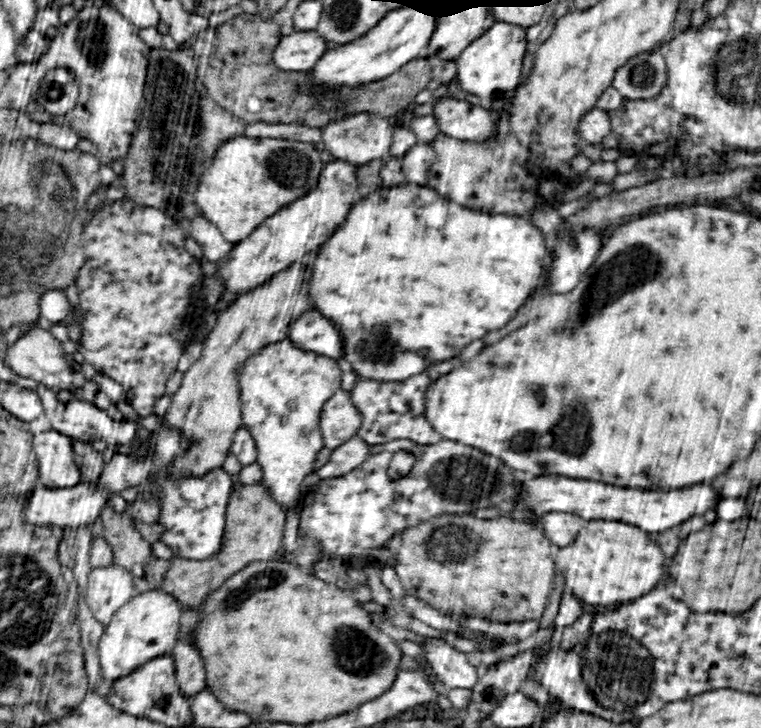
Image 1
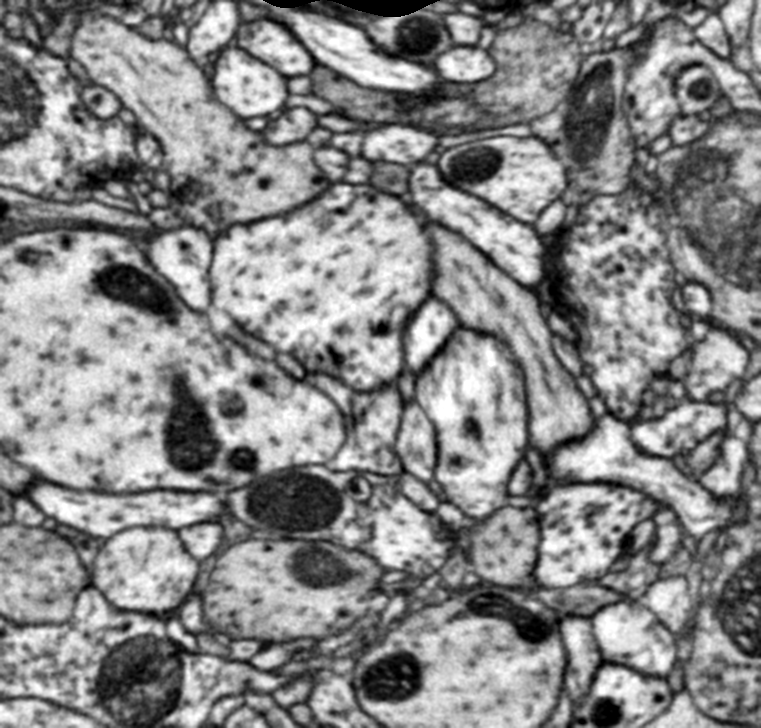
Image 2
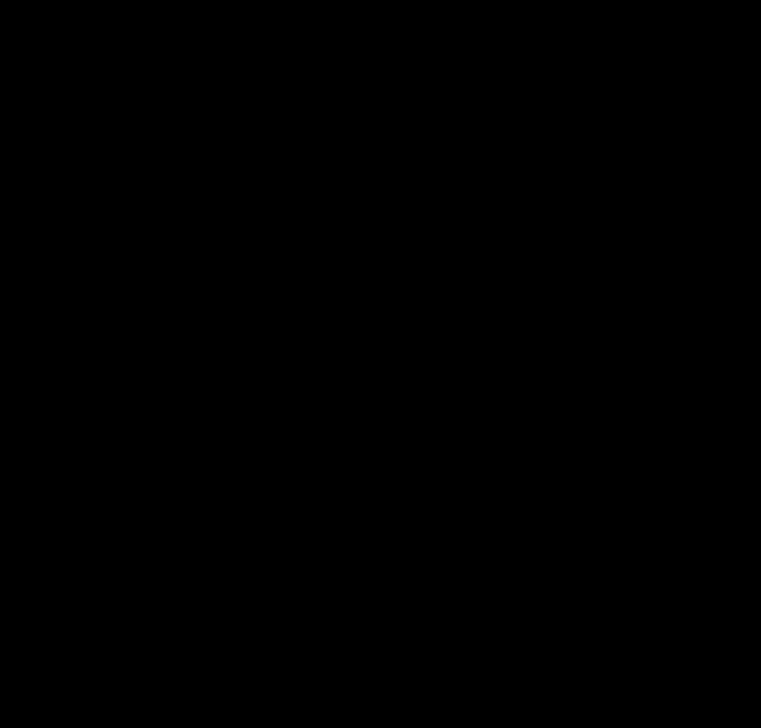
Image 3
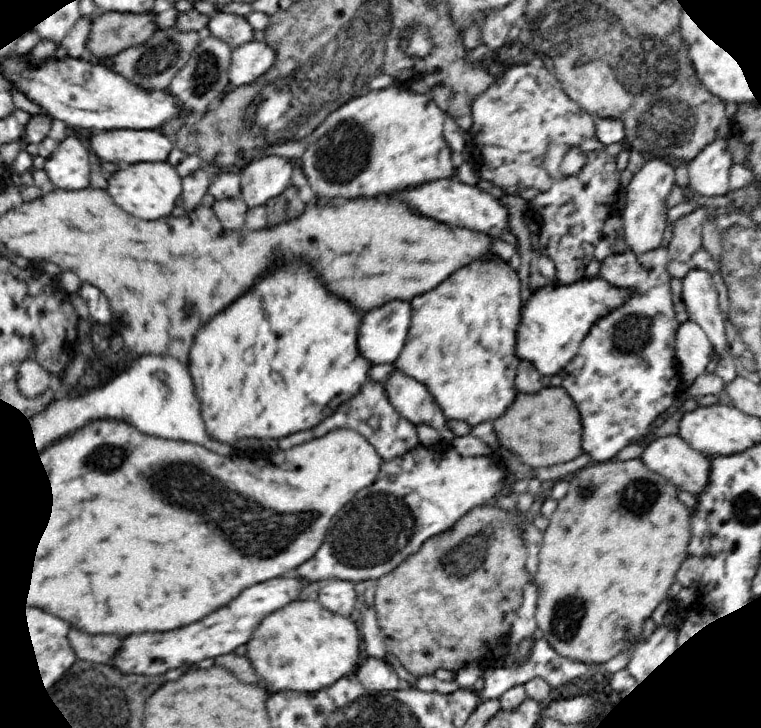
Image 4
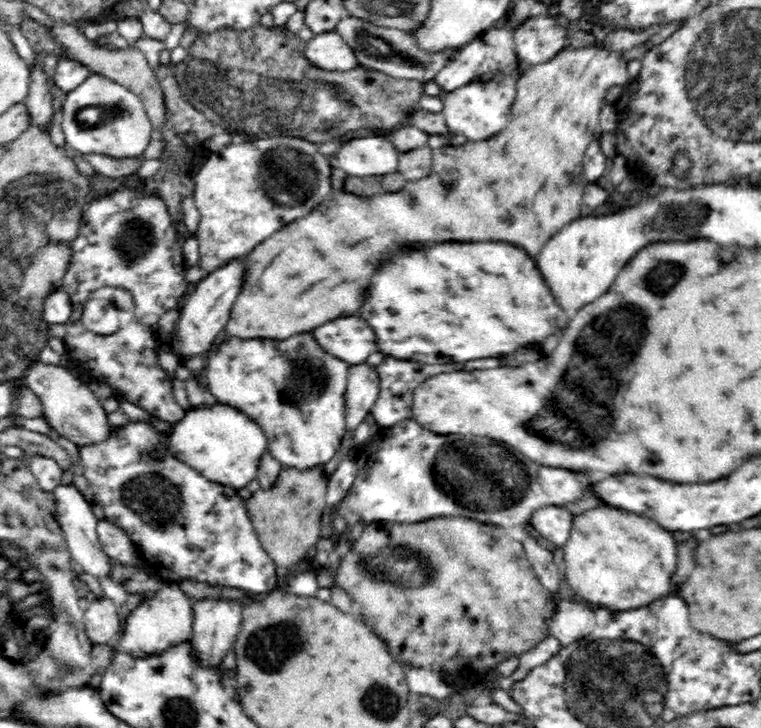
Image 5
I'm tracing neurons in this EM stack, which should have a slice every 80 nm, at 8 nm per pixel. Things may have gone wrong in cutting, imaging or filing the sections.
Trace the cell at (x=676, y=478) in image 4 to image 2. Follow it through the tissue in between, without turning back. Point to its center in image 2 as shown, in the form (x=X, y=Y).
(x=585, y=659)

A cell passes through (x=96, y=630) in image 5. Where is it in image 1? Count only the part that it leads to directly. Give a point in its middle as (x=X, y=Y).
(x=109, y=589)

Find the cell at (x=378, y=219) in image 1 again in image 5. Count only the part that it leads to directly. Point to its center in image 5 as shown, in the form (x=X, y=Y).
(x=453, y=304)

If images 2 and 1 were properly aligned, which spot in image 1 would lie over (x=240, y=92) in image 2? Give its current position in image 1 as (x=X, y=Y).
(x=497, y=75)

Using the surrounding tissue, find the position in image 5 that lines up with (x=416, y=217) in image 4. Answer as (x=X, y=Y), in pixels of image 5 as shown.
(x=258, y=273)

